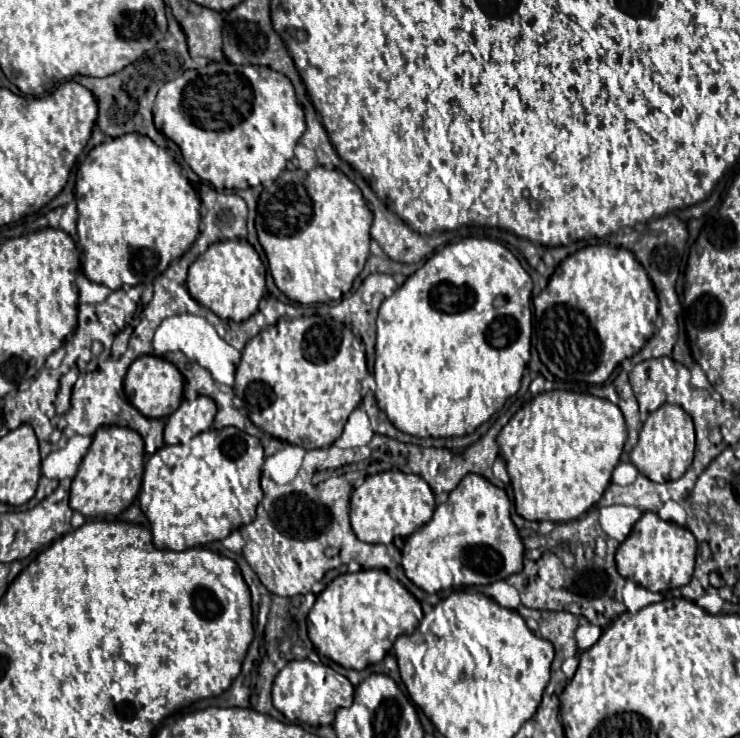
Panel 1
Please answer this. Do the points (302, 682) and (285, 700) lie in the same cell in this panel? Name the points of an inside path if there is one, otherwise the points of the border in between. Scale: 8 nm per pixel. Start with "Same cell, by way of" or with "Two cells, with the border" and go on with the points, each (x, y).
Same cell, by way of (298, 694), (289, 700)

